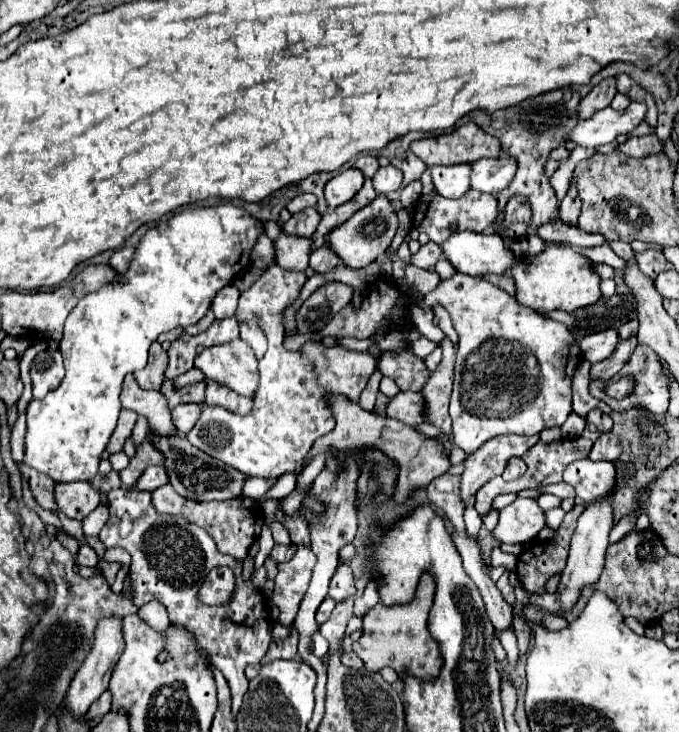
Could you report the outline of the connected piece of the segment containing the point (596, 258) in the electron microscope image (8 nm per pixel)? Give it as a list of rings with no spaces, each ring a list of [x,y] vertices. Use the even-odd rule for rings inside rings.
[[[600,245],[600,247],[594,247],[594,249],[580,249],[580,247],[572,247],[576,253],[588,257],[590,261],[594,263],[606,263],[610,265],[612,269],[620,269],[620,265],[624,265],[624,259],[620,259],[612,249],[610,245]]]

